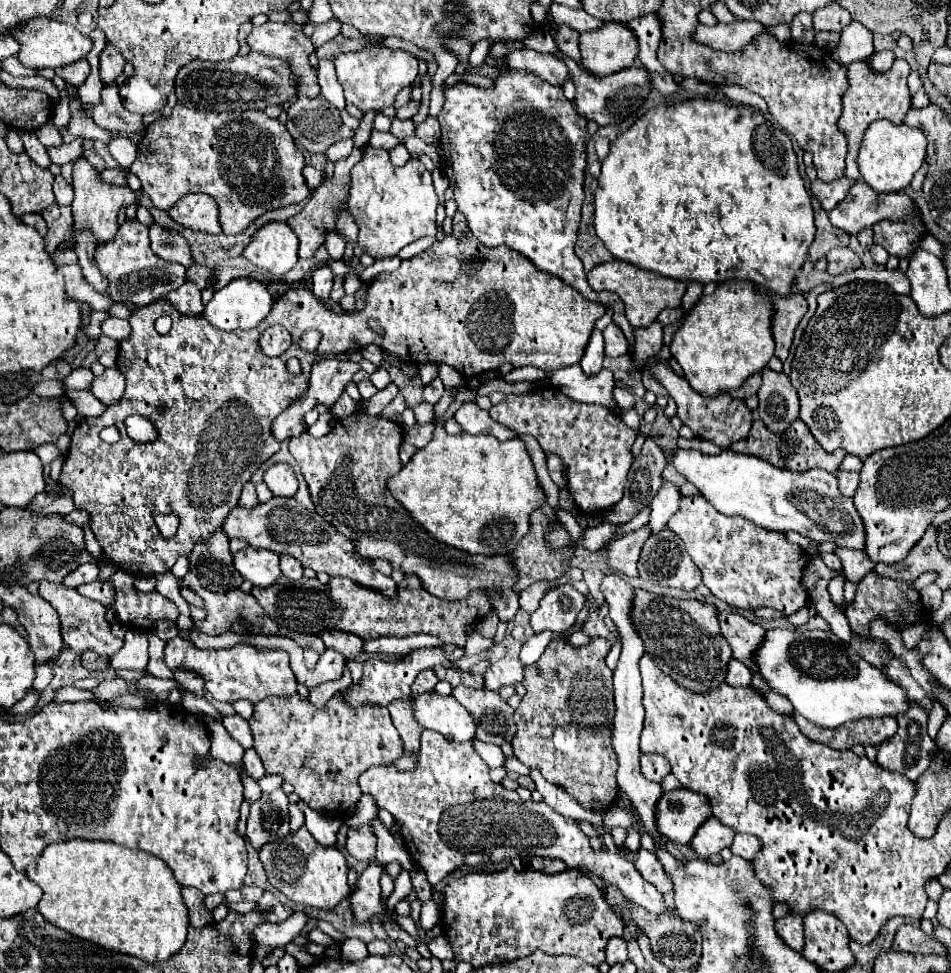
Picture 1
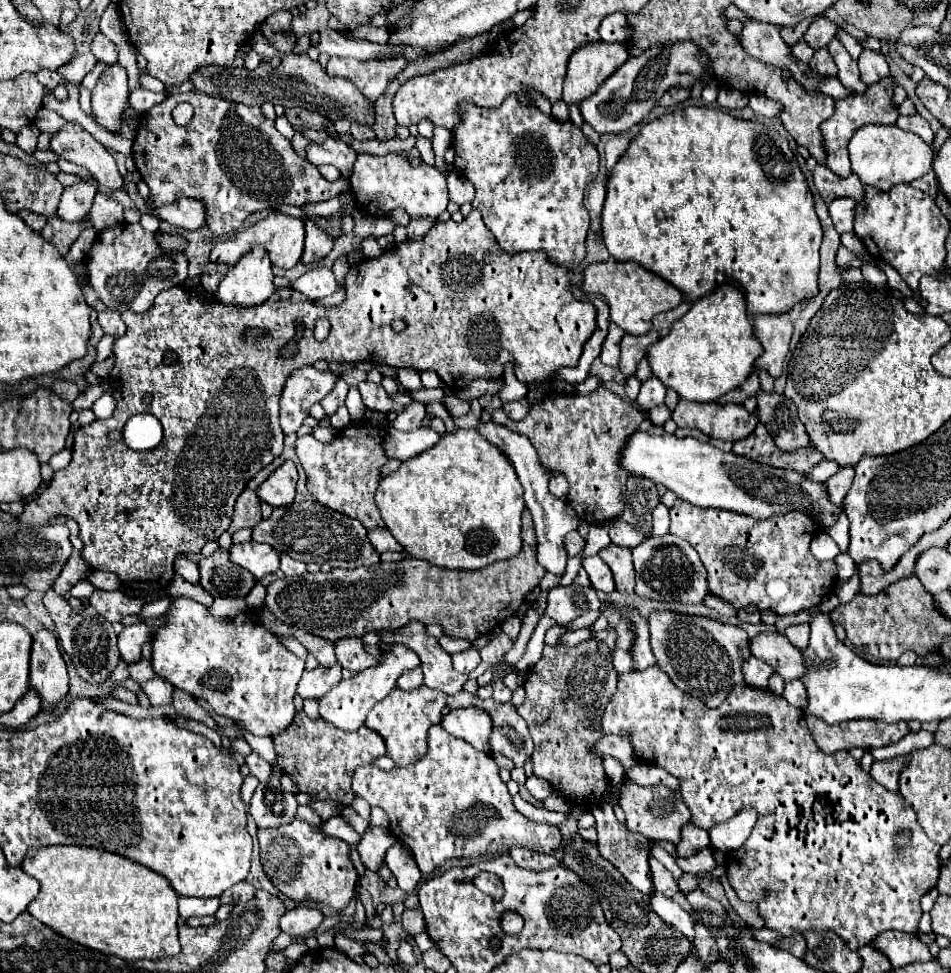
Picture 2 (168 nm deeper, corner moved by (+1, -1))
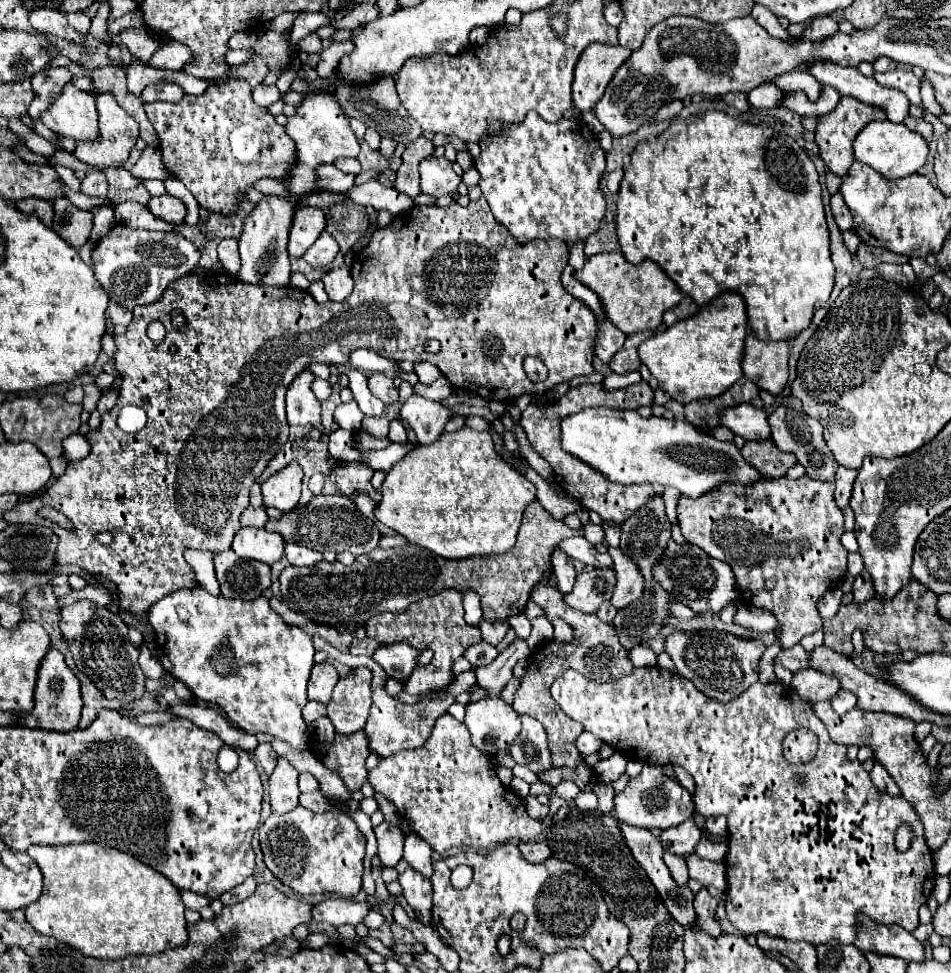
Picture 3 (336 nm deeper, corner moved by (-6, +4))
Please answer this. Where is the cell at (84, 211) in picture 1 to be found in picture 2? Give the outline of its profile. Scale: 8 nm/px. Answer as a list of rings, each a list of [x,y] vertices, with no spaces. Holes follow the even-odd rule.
[[[67,122],[51,136],[51,150],[69,162],[85,166],[95,176],[95,184],[111,190],[119,190],[125,184],[109,150],[75,122]]]

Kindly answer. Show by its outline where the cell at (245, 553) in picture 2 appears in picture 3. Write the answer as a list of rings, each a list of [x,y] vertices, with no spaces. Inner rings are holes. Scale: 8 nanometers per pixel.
[[[240,529],[232,541],[232,549],[242,559],[254,559],[274,565],[284,555],[284,539],[266,529]]]

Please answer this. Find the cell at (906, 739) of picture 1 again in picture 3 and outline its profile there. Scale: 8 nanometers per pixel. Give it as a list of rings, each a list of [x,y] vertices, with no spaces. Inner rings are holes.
[[[876,761],[874,769],[870,771],[870,777],[872,777],[872,783],[880,789],[880,791],[886,791],[890,795],[900,795],[900,789],[896,787],[896,781],[892,779],[892,775],[884,769],[884,765],[880,761]]]

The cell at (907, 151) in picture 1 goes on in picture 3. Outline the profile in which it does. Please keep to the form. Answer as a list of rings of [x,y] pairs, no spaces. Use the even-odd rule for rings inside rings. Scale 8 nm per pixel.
[[[872,121],[854,139],[854,157],[856,157],[856,161],[866,163],[872,169],[876,169],[886,179],[896,179],[896,177],[902,179],[902,177],[908,177],[908,175],[918,173],[918,169],[926,163],[928,143],[924,141],[922,135],[912,133],[902,123]]]

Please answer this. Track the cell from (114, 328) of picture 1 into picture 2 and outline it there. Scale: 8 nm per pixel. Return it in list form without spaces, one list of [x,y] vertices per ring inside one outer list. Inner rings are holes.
[[[115,310],[99,312],[99,324],[103,326],[105,334],[111,334],[111,336],[123,336],[125,334],[125,324],[123,324],[119,312],[115,312]]]

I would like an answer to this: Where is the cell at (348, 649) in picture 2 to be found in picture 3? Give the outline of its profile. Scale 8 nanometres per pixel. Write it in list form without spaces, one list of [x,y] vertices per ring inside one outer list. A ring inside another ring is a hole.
[[[408,643],[396,645],[380,645],[372,659],[386,671],[388,677],[396,677],[402,671],[402,679],[408,679],[416,667],[416,655],[420,651],[412,649]]]

